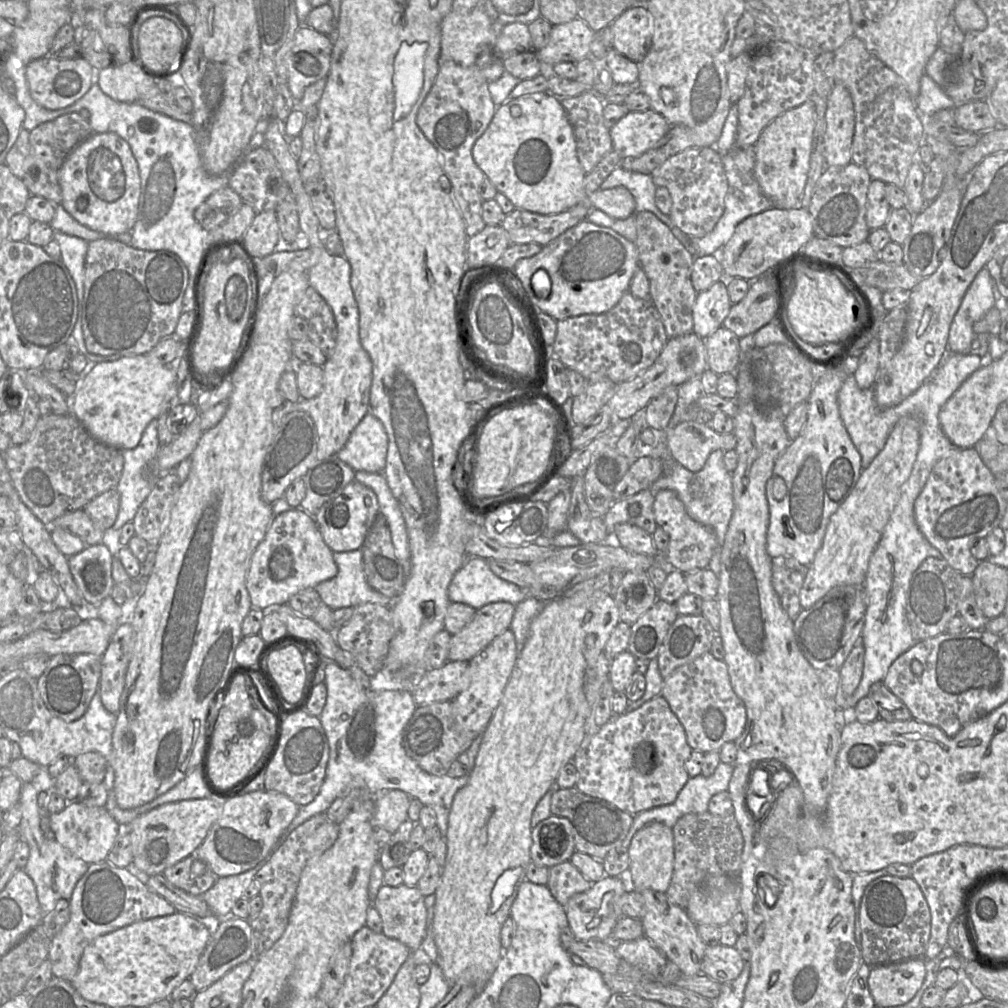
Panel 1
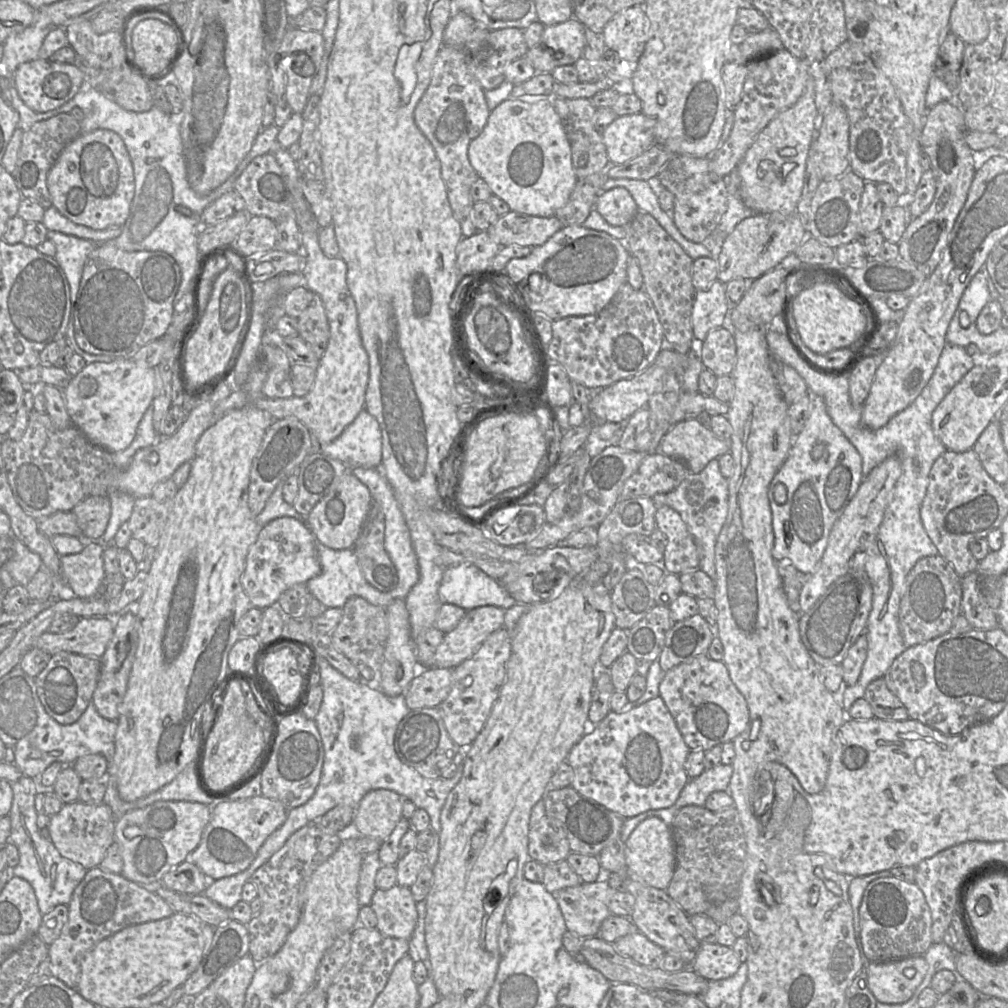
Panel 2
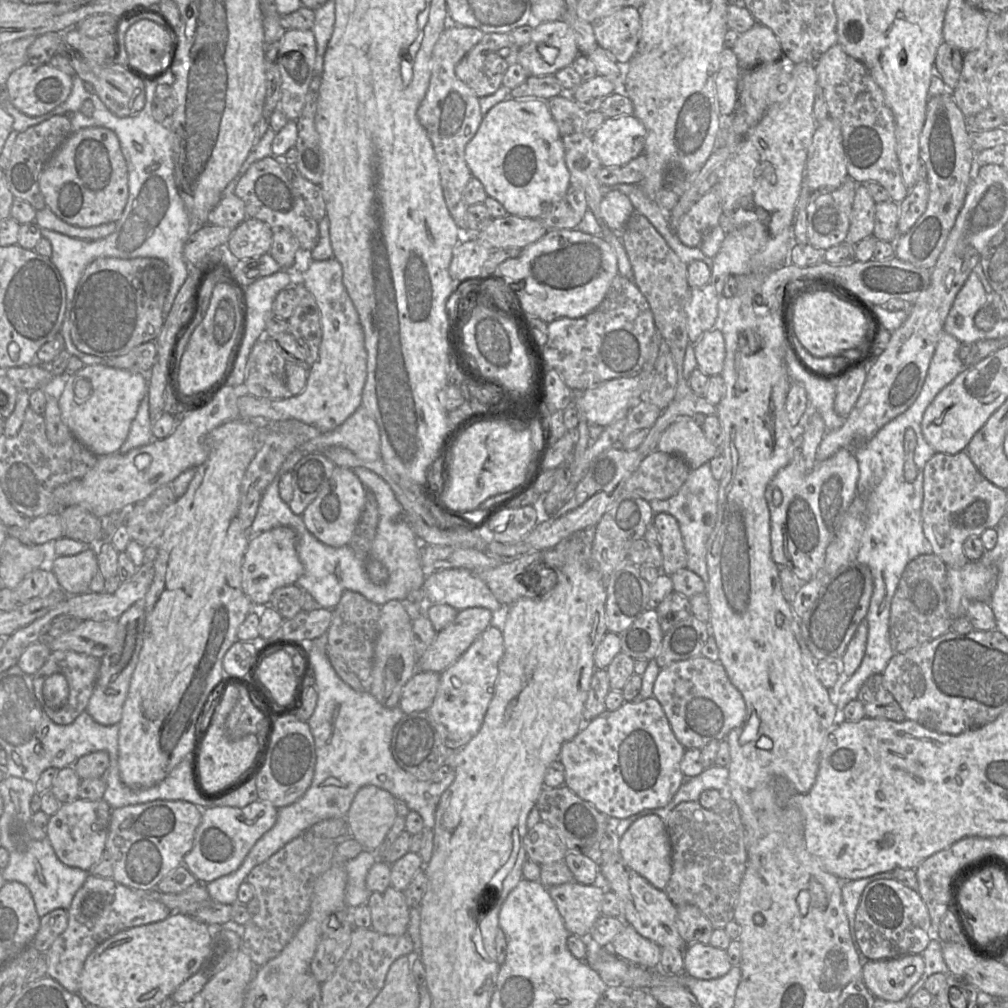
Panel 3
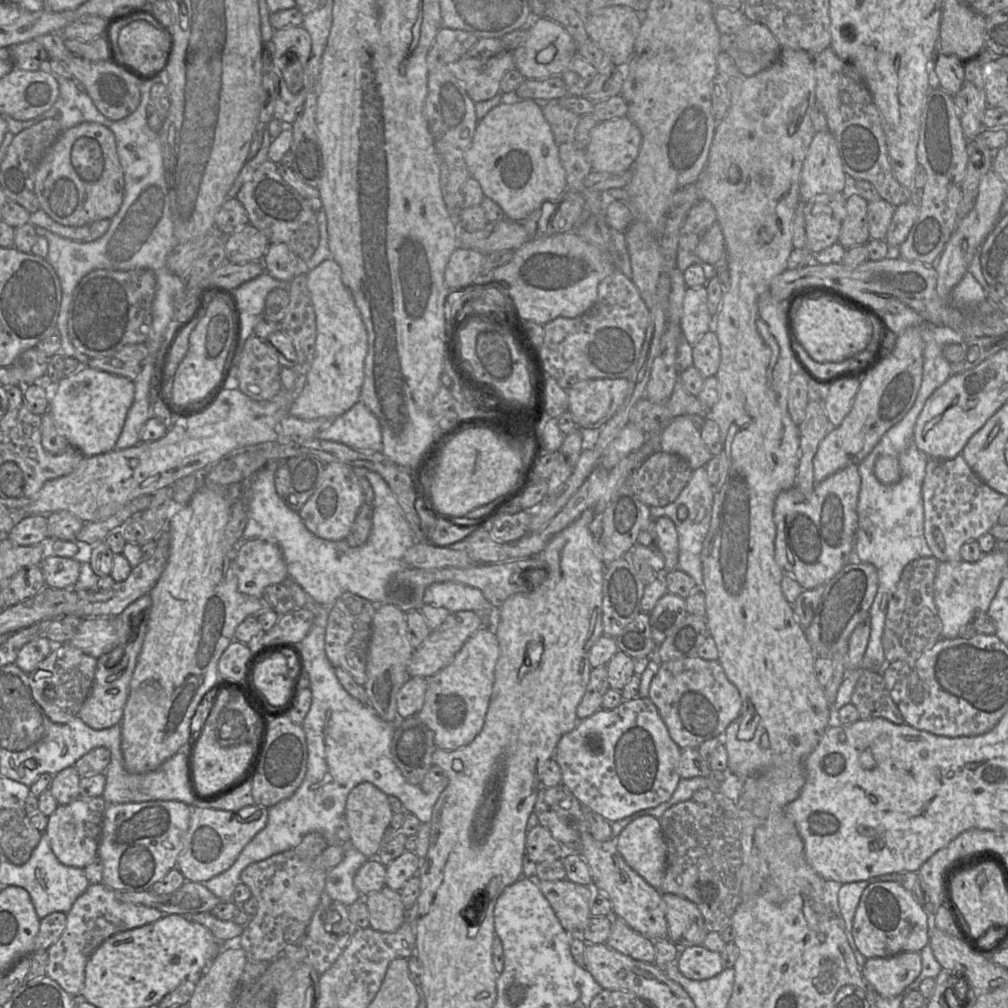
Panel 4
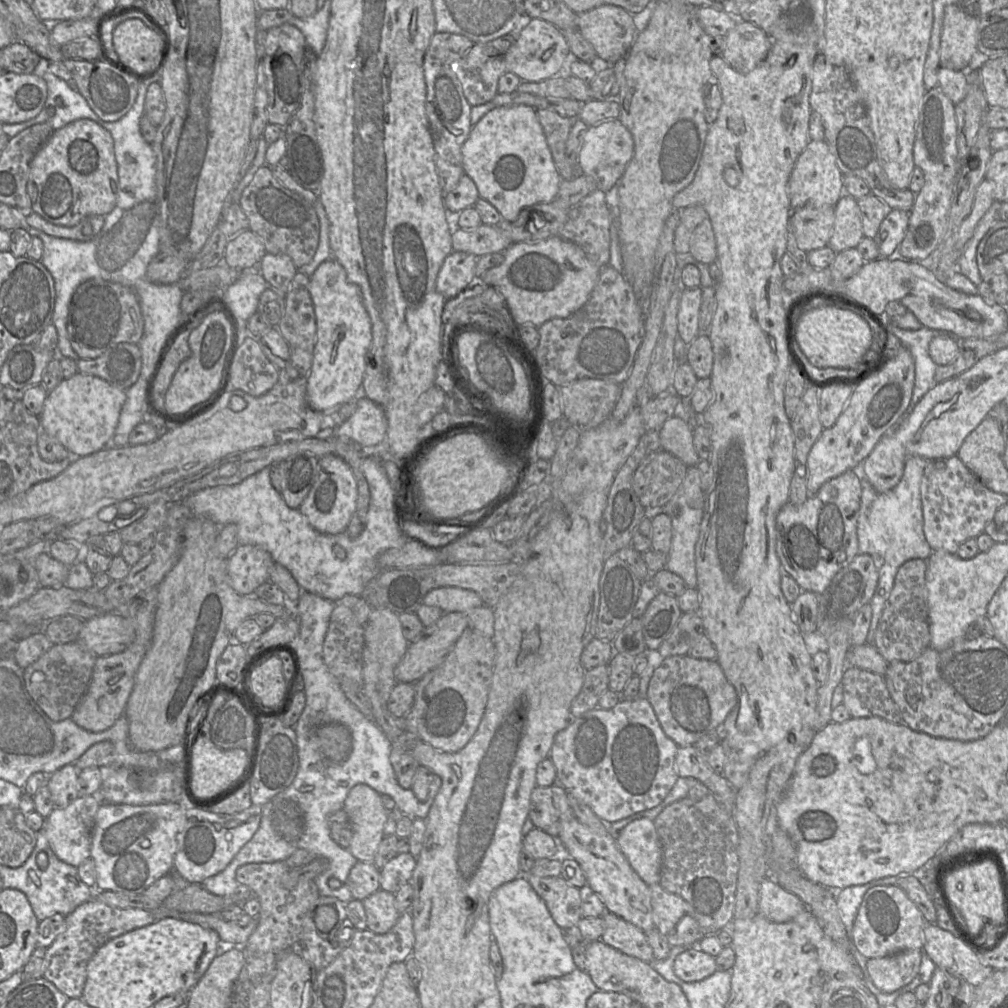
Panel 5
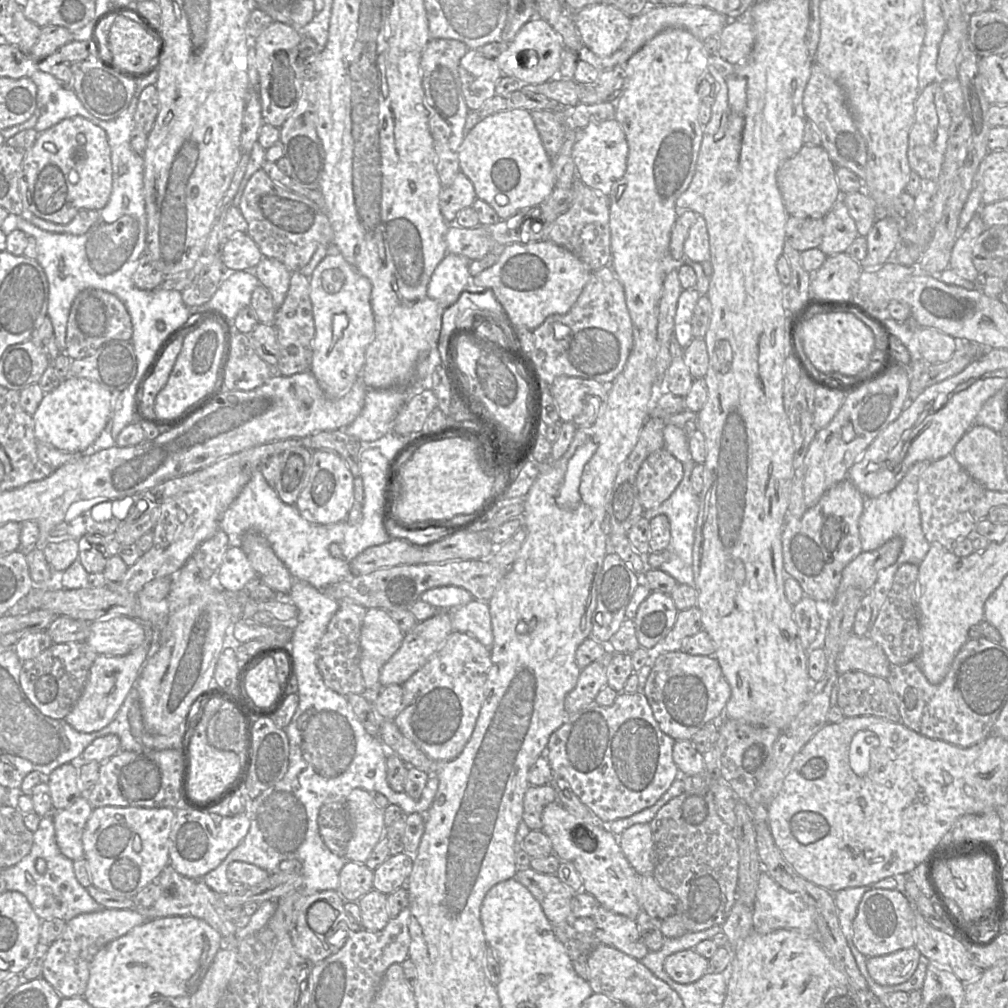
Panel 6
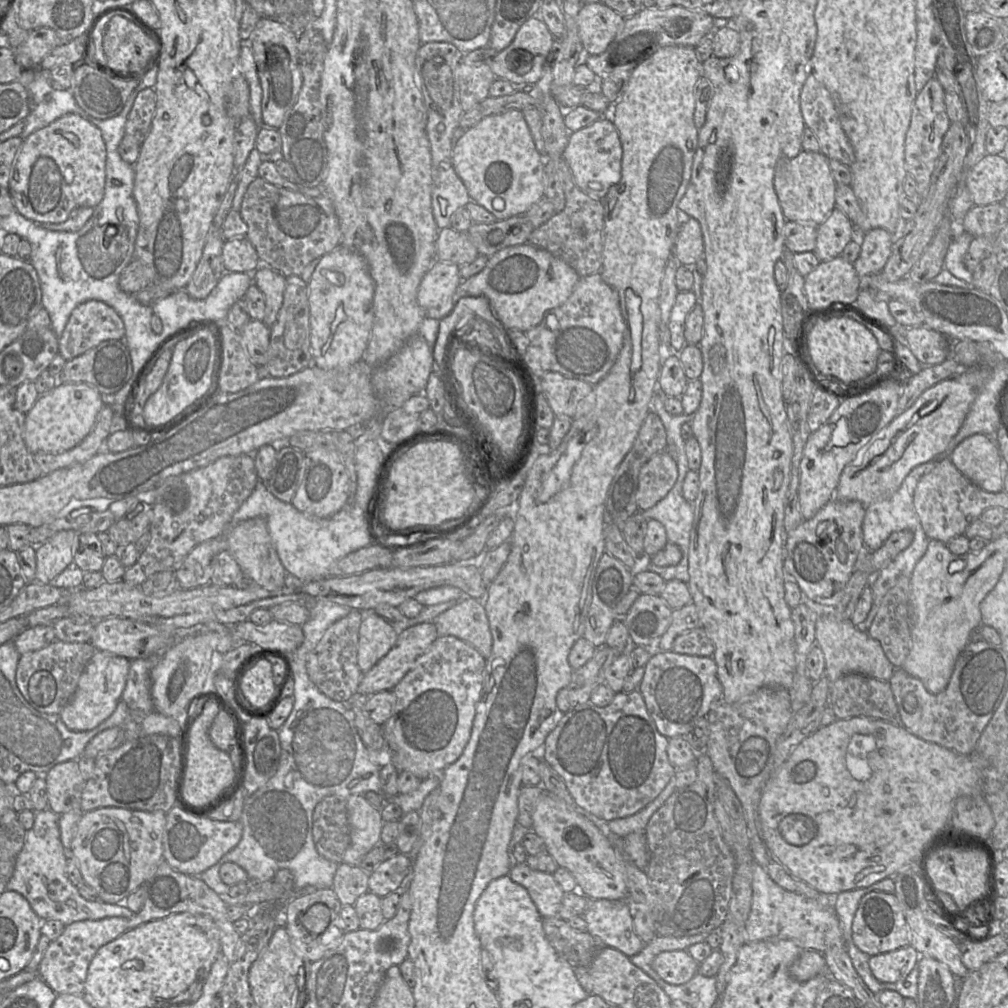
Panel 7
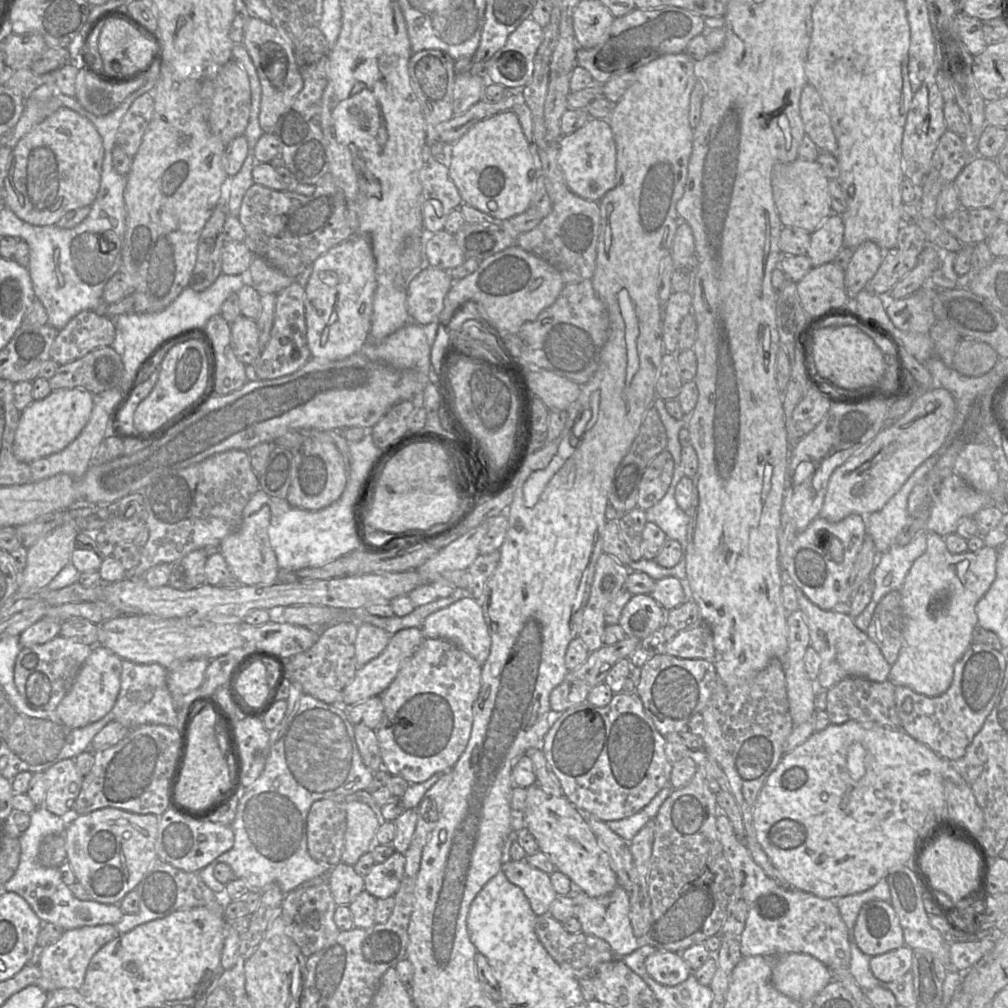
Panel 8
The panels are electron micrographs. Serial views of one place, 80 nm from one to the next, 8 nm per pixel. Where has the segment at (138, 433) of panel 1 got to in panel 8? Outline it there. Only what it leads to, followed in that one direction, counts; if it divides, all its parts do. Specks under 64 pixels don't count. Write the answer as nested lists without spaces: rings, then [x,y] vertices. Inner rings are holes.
[[[61,388],[52,390],[42,400],[33,400],[20,413],[13,443],[15,457],[19,461],[30,464],[66,448],[89,421],[93,408],[93,396],[85,388]]]

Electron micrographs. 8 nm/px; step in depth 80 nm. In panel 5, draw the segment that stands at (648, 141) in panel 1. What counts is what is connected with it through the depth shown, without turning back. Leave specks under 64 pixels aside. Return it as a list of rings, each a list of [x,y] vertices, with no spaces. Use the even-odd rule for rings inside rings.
[[[608,119],[585,132],[583,144],[578,157],[579,174],[595,179],[597,189],[607,193],[618,182],[633,157],[634,140],[630,131],[616,119]]]

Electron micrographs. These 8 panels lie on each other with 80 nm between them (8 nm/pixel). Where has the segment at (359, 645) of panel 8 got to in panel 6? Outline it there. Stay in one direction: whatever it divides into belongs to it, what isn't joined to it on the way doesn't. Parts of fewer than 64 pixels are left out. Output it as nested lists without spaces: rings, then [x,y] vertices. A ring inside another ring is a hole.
[[[367,609],[360,635],[360,669],[367,695],[376,695],[383,688],[379,682],[381,669],[403,639],[404,633],[388,611]]]

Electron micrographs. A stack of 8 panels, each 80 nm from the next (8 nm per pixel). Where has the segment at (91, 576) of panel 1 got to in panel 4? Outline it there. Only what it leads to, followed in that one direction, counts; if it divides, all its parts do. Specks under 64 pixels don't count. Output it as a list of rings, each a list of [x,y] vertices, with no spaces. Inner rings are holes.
[[[49,556],[39,564],[46,587],[71,589],[78,580],[81,563],[74,558]]]

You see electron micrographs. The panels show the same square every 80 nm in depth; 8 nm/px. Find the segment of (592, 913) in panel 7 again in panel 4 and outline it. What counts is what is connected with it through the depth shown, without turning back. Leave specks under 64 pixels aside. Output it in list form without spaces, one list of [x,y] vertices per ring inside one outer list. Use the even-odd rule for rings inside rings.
[[[612,917],[610,934],[605,944],[609,948],[635,960],[647,963],[655,962],[654,941],[634,931],[624,920],[618,917]]]

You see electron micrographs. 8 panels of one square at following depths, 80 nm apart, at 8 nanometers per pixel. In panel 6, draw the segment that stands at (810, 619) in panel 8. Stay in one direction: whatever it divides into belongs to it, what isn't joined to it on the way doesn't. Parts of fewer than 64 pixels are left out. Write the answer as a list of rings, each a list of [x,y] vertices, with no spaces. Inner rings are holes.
[[[852,632],[837,657],[836,669],[839,675],[862,671],[887,679],[891,664],[881,647],[868,635],[857,636]]]

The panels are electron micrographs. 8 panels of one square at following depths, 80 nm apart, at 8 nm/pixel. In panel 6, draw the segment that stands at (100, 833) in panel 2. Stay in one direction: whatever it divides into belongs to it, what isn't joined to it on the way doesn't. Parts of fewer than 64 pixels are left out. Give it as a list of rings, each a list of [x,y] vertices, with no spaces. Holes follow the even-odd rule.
[[[83,795],[63,810],[52,810],[56,843],[61,853],[72,861],[84,859],[82,835],[92,811]]]

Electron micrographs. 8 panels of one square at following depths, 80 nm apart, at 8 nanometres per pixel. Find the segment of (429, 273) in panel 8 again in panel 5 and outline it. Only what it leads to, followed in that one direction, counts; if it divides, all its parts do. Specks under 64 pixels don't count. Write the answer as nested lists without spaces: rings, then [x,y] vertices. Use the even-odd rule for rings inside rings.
[[[453,250],[439,270],[436,290],[446,299],[456,297],[476,280],[477,259],[474,254]]]

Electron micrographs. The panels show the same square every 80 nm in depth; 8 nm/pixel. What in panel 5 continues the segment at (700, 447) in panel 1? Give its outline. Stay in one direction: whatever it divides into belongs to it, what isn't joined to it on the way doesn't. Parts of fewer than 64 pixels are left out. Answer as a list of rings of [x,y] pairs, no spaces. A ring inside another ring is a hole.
[[[673,416],[659,429],[661,449],[679,458],[683,463],[696,466],[700,458],[693,445],[693,431],[679,416]]]

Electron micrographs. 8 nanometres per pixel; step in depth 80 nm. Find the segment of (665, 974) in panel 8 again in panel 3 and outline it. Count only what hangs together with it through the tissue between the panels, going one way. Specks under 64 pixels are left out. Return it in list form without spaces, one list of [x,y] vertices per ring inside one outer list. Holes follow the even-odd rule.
[[[692,943],[684,950],[684,971],[703,980],[719,978],[732,968],[726,950],[709,944]]]

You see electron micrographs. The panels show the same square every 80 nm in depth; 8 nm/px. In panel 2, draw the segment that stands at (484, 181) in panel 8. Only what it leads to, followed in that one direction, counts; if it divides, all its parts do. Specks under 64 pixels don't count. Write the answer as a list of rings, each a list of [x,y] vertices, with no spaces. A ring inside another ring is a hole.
[[[509,97],[501,102],[491,110],[481,134],[470,142],[468,158],[479,177],[488,184],[493,195],[504,200],[511,211],[528,215],[553,216],[568,202],[578,181],[572,164],[569,140],[550,98],[528,102]],[[516,106],[522,108],[520,114],[513,112]]]

